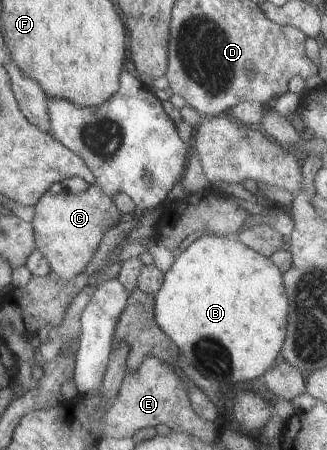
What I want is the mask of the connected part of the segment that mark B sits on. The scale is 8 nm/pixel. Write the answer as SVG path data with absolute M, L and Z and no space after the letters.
M217 234L193 237L186 242L164 275L161 289L154 295L157 325L170 337L180 354L218 386L261 379L275 364L285 343L288 309L283 274L270 258L243 244L241 238Z

